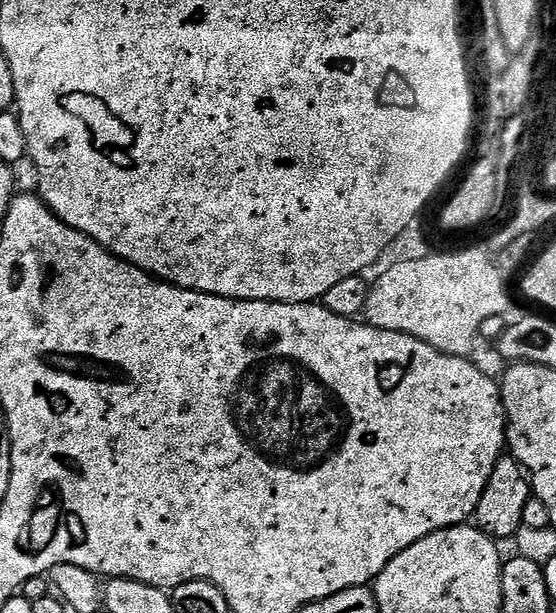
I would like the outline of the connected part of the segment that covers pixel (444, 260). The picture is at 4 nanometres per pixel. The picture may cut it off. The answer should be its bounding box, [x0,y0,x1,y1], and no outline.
[363,249,510,358]

